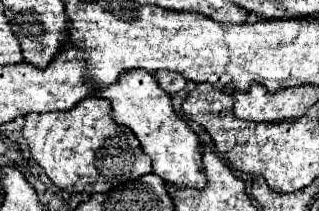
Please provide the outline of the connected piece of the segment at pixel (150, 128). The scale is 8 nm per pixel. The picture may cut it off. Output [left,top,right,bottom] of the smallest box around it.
[94,69,206,187]

